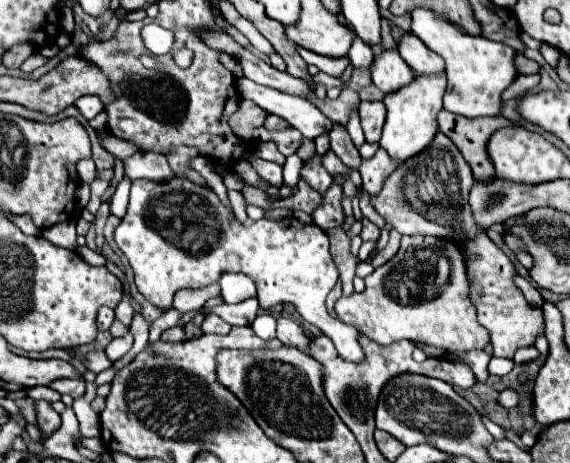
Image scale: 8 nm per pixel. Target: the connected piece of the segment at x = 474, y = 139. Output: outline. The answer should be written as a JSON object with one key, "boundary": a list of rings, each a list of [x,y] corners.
{"boundary":[[[441,110],[437,114],[437,122],[439,122],[439,130],[447,138],[451,138],[455,146],[463,152],[465,160],[473,170],[475,180],[487,180],[491,178],[491,174],[495,174],[495,166],[487,154],[487,142],[495,130],[511,126],[509,120],[501,116],[469,120],[459,114]]]}

